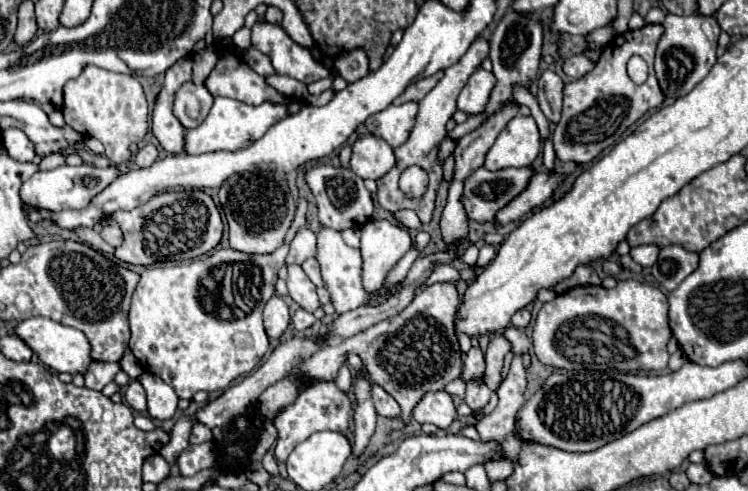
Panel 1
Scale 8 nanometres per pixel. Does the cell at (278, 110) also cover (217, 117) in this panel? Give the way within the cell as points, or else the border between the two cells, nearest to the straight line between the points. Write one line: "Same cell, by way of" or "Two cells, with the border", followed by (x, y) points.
Same cell, by way of (228, 122)

